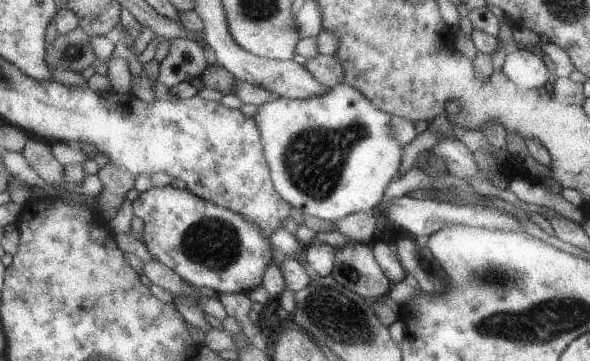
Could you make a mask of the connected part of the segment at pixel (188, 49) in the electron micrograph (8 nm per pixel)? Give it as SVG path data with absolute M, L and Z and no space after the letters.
M180 37L172 41L170 53L161 63L158 78L172 88L198 76L202 78L211 65L202 43Z

